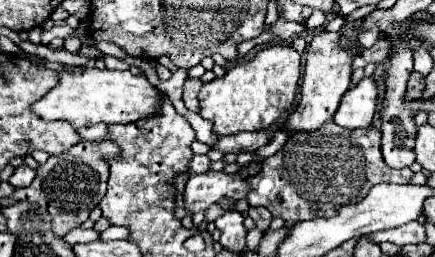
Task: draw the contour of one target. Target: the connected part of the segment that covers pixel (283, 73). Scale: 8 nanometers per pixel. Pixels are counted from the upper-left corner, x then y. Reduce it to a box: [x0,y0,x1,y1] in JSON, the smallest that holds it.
[198,43,300,135]

